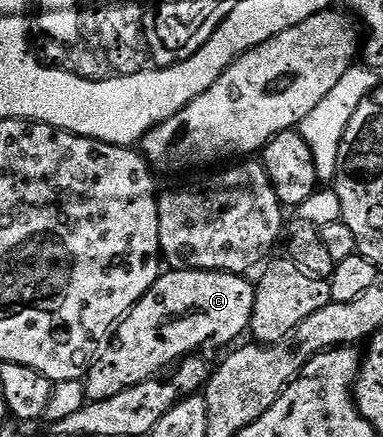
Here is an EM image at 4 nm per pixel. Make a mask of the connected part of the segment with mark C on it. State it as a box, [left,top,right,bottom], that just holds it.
[84,268,255,400]

